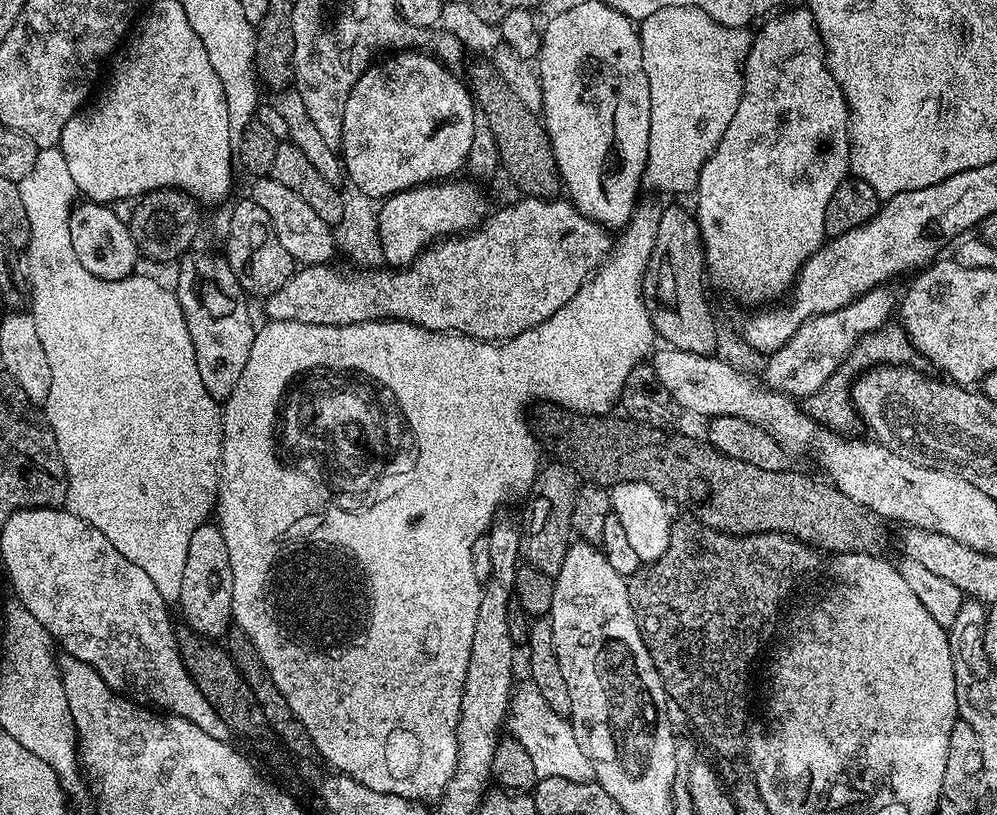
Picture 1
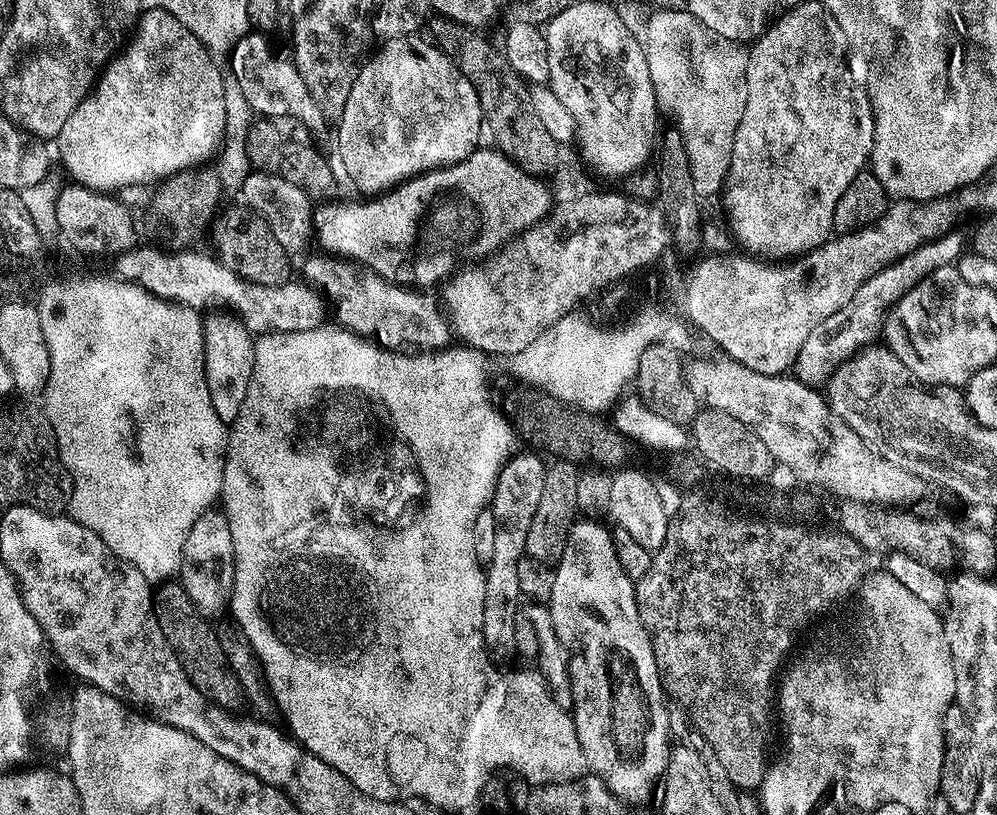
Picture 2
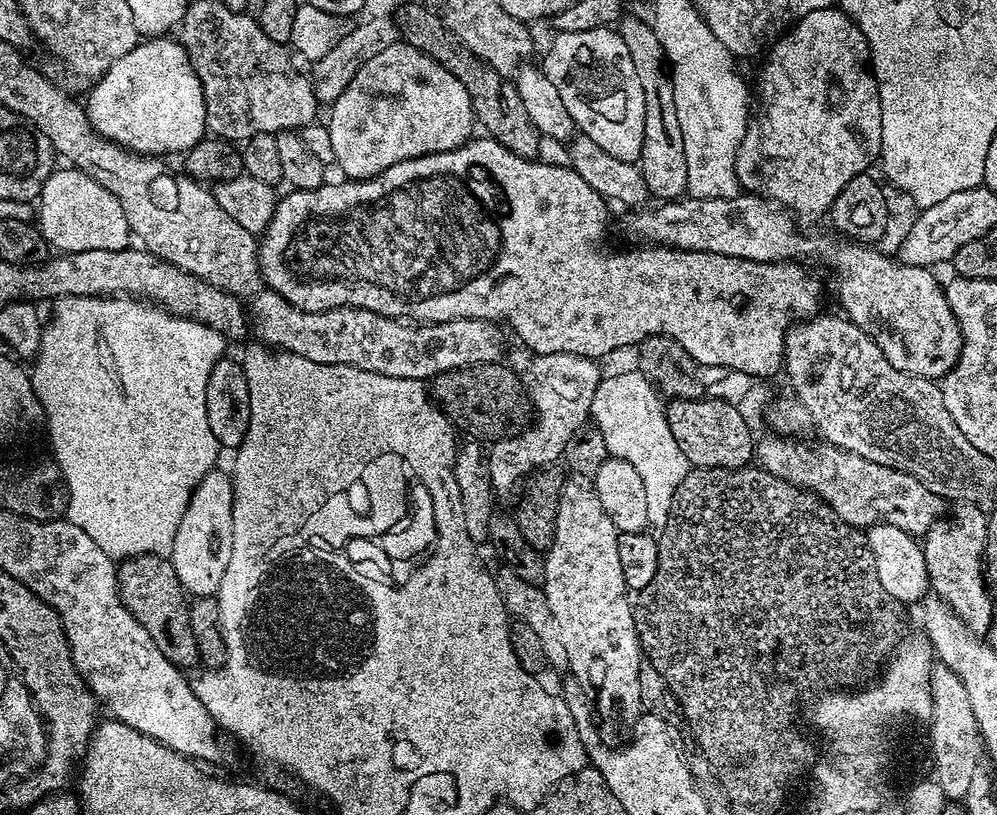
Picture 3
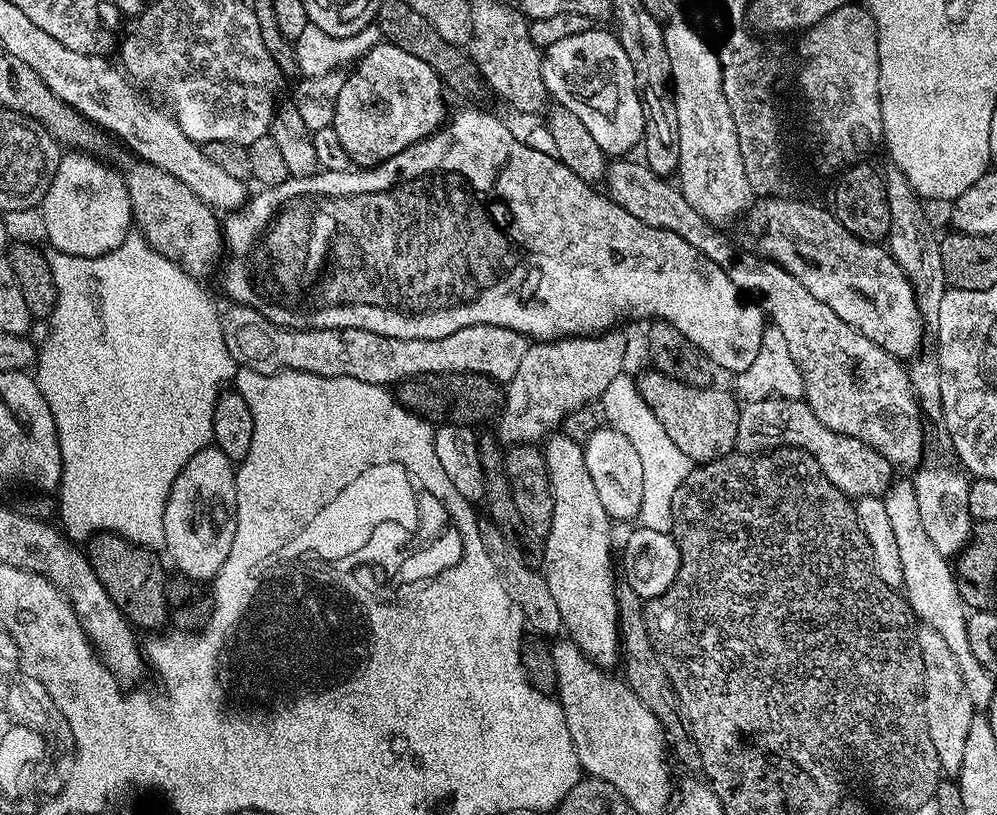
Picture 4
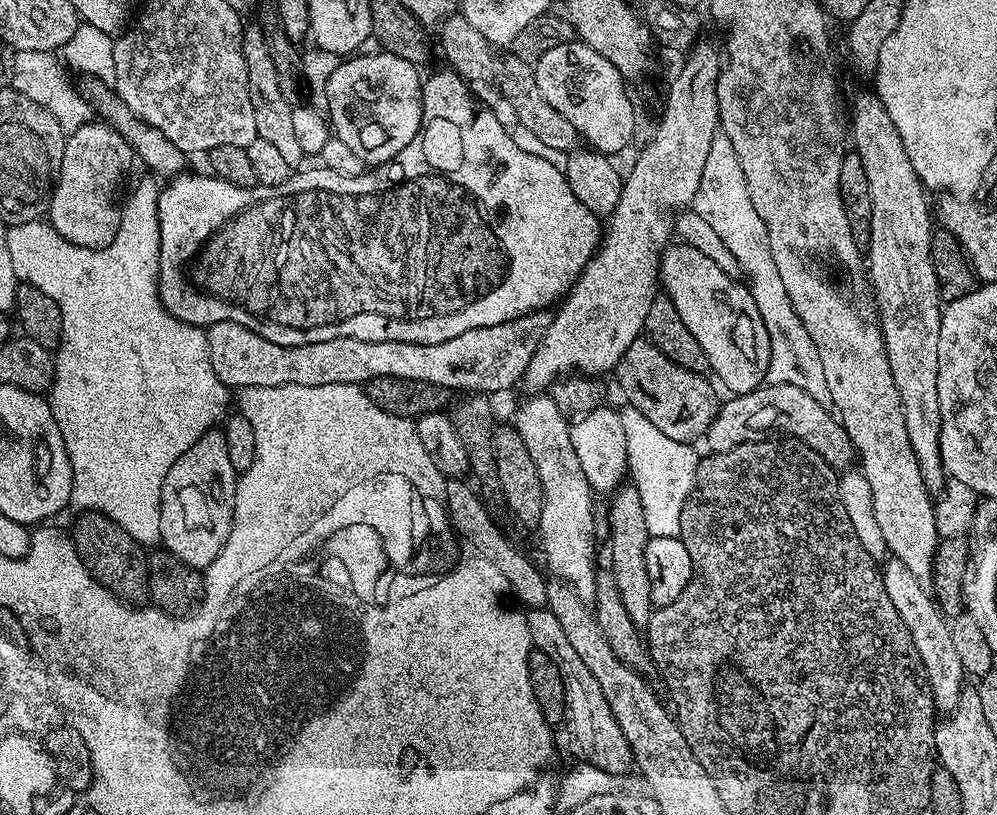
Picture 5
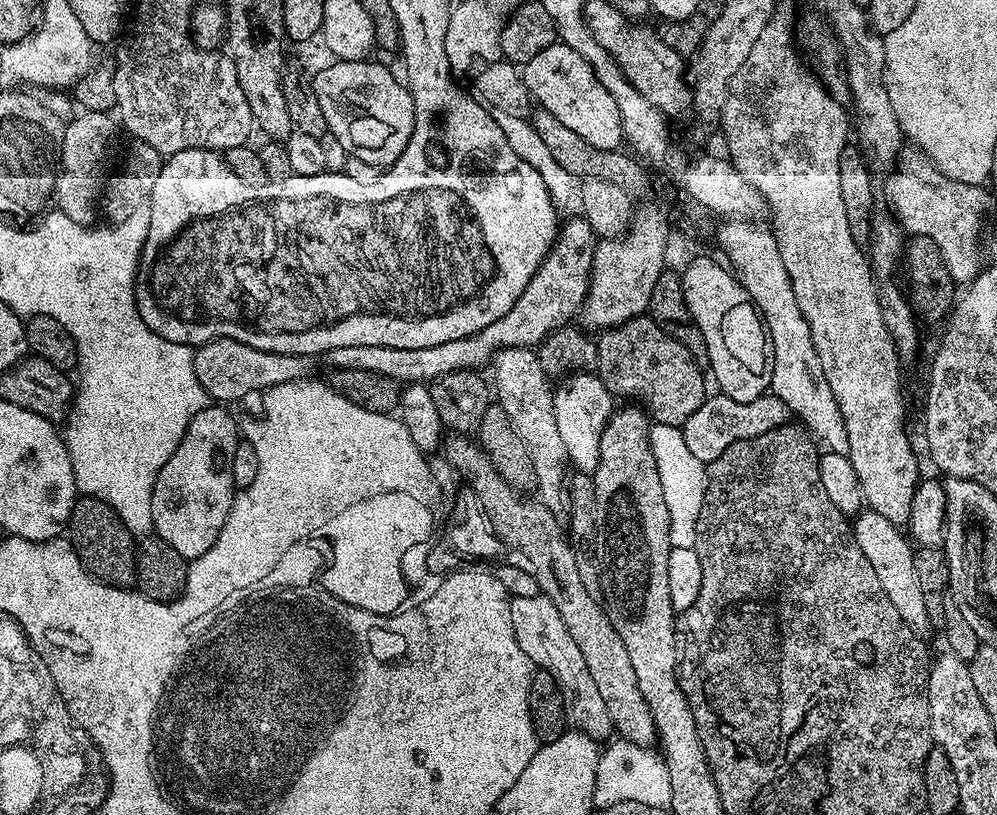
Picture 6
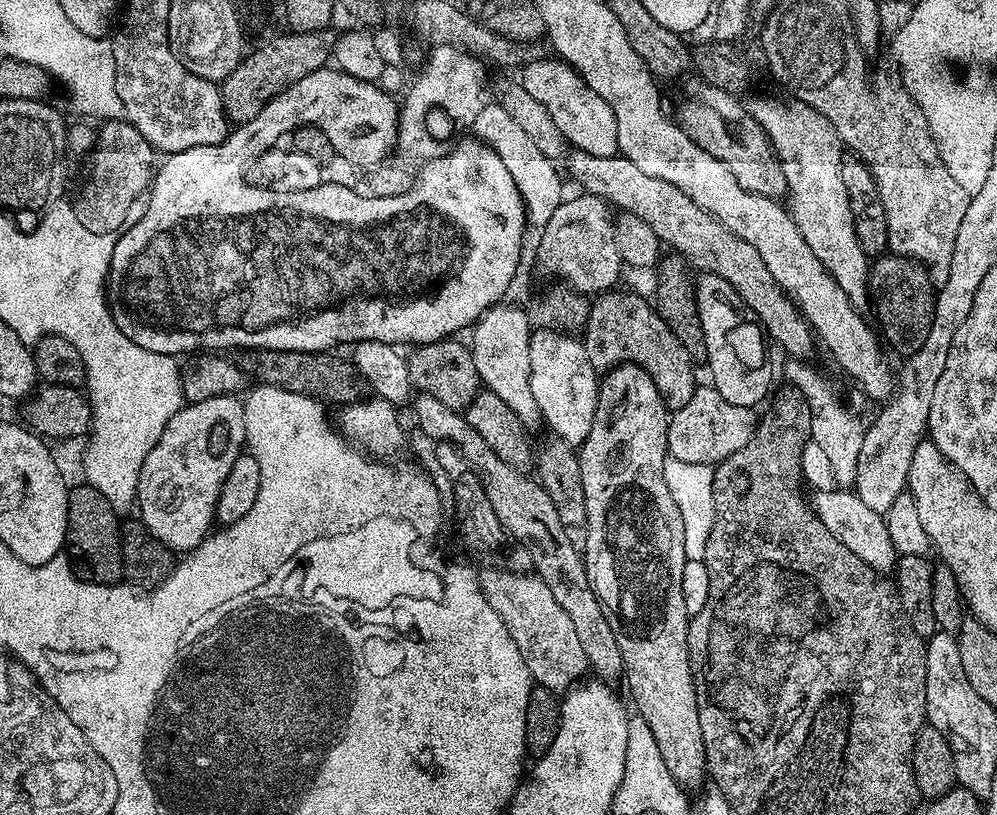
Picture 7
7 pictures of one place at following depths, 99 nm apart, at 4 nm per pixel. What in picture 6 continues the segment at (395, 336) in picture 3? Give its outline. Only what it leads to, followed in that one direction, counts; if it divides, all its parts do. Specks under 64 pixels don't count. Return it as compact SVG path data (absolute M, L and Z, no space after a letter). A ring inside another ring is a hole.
M576 214L573 220L565 219L561 223L557 234L556 240L552 243L552 248L546 254L546 258L538 266L538 270L530 278L530 282L526 286L526 290L522 290L522 294L518 298L518 302L514 302L514 306L510 306L510 310L506 314L502 314L502 318L498 318L498 322L490 322L490 326L486 326L486 330L481 332L475 332L472 336L463 336L458 338L454 342L442 342L442 346L426 346L425 348L419 348L418 350L402 350L401 348L383 348L382 346L342 346L341 348L331 348L326 354L326 360L332 363L333 369L338 368L353 368L354 370L374 370L374 374L386 374L386 378L397 382L435 382L440 377L450 374L451 372L467 372L469 370L483 369L483 364L491 365L494 357L501 348L530 348L535 349L551 332L558 331L559 328L567 325L572 320L571 316L575 317L579 313L580 309L584 305L585 298L588 297L588 287L590 286L590 278L592 277L592 254L598 243L597 235L592 231L590 223L584 220L584 217L580 214ZM218 338L195 349L194 374L198 382L202 382L202 390L213 401L240 400L243 396L259 394L268 388L282 386L282 382L294 382L305 379L309 375L307 356L291 356L281 352L258 350L254 346L246 346L234 338Z

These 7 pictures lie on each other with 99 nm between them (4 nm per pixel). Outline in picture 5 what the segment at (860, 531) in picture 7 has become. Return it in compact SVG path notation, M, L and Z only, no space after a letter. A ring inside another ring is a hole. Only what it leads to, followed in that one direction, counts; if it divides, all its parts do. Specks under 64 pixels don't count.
M895 558L889 559L883 565L884 585L890 594L890 602L894 602L894 610L898 610L898 618L912 631L914 646L922 658L922 666L928 675L928 685L932 688L932 701L936 703L941 713L951 713L960 700L966 687L966 673L958 658L958 649L954 646L952 625L933 593L902 562Z

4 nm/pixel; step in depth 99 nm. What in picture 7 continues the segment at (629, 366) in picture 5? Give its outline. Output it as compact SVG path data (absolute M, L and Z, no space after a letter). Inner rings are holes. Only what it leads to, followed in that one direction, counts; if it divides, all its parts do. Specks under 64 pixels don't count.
M601 295L591 301L589 320L582 332L582 343L588 361L597 370L616 368L619 364L636 364L658 386L658 394L668 409L678 409L689 402L698 387L697 369L690 354L674 338L674 334L662 322L655 307L644 300L635 300L632 296Z

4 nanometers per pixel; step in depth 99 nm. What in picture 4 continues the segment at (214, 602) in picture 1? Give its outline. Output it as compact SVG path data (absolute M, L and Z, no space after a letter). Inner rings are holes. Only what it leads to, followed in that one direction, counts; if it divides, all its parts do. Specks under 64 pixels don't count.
M215 446L200 448L190 462L182 470L182 474L174 476L174 486L168 493L166 510L164 511L164 543L168 548L168 556L176 563L181 577L197 582L212 582L219 577L222 562L230 558L230 546L234 546L236 533L236 468L234 461L226 458L222 450Z

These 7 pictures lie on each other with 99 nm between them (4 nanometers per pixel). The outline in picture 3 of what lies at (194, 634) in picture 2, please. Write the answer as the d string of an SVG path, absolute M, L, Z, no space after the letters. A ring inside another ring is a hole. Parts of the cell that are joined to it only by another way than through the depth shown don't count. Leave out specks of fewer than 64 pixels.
M154 554L132 556L117 567L116 577L126 610L130 610L142 630L146 630L146 634L154 638L154 646L158 646L158 650L162 650L162 654L166 654L168 661L177 668L189 670L188 668L194 667L196 659L201 659L202 653L198 650L198 642L190 626L190 600L178 582L178 574L171 559Z

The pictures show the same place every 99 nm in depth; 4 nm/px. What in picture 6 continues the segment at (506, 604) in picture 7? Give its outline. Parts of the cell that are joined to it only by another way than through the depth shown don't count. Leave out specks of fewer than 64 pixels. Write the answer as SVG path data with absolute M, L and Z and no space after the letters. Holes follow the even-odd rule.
M543 594L530 598L513 596L508 601L508 623L514 630L516 645L524 651L525 660L539 671L550 673L554 682L558 682L567 723L597 742L607 741L608 732L613 731L610 714L606 714L606 705L594 686L594 678L590 678L590 670L586 670L582 653L570 638L570 630L566 630L566 622L562 622L562 614L558 614L558 606Z

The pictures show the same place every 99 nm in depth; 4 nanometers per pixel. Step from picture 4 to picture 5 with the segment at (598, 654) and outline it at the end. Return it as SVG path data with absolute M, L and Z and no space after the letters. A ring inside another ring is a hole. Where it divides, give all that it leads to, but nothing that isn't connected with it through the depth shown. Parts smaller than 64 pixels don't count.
M532 394L528 401L516 412L514 427L518 434L522 434L522 443L526 445L526 451L538 466L538 482L542 482L544 501L542 502L542 518L538 535L540 544L544 547L544 560L548 563L547 571L555 579L564 581L573 592L585 602L596 600L596 535L598 529L594 524L594 510L592 509L594 493L590 482L586 482L586 474L582 474L582 465L578 463L578 454L574 454L574 442L572 441L572 429L570 420L558 410L548 394Z

